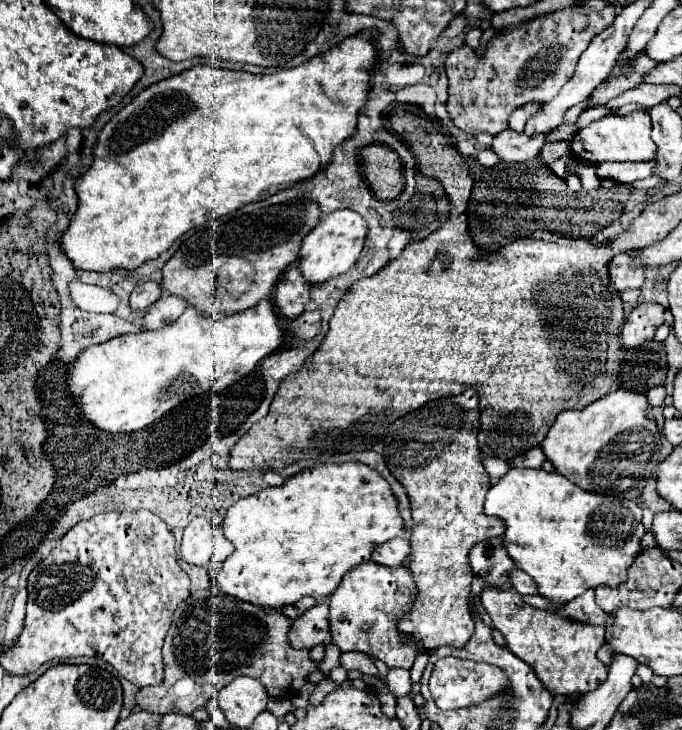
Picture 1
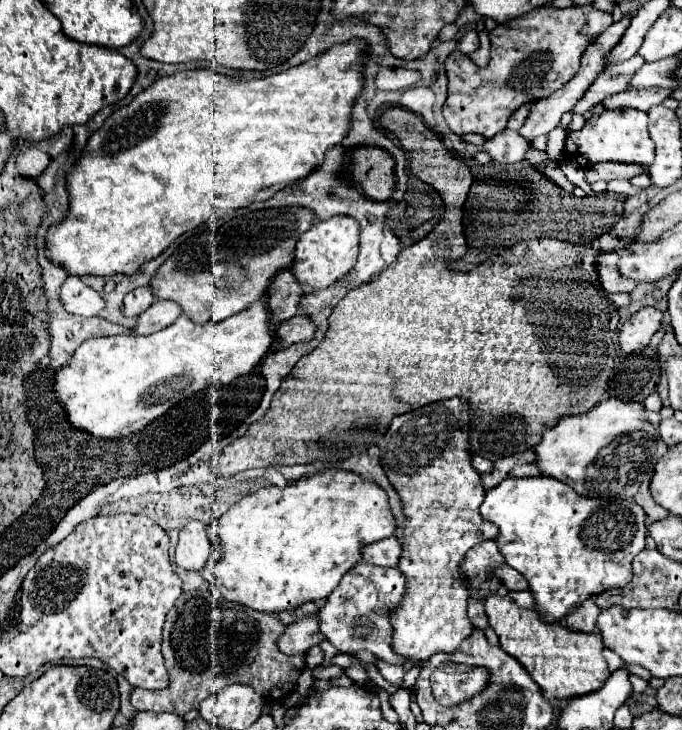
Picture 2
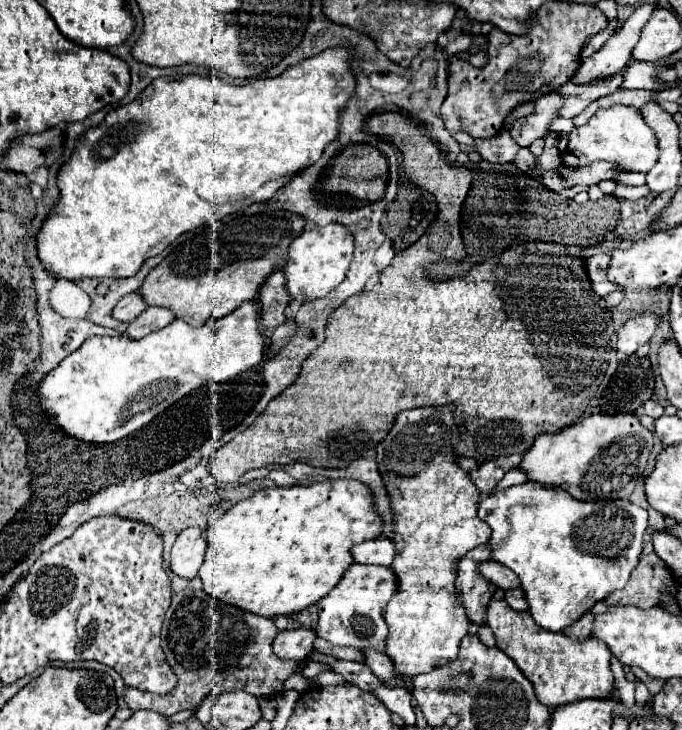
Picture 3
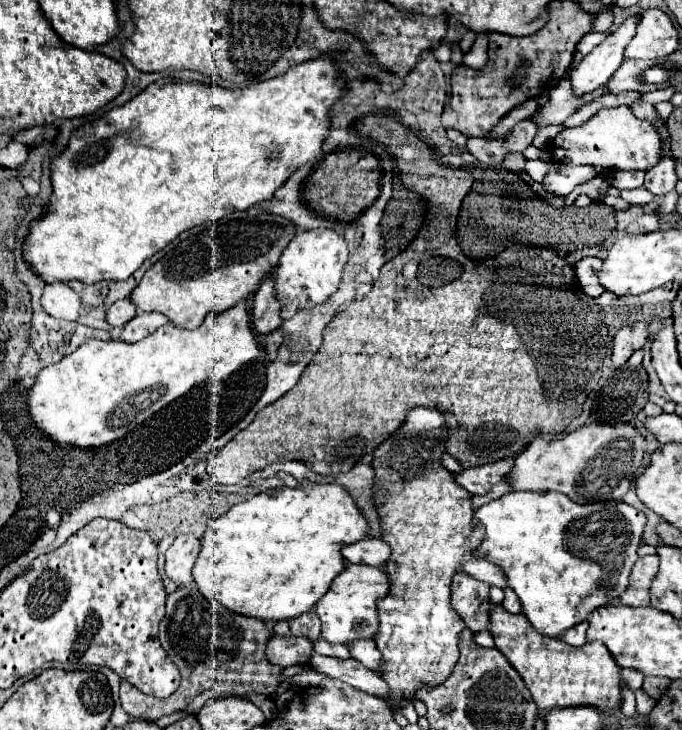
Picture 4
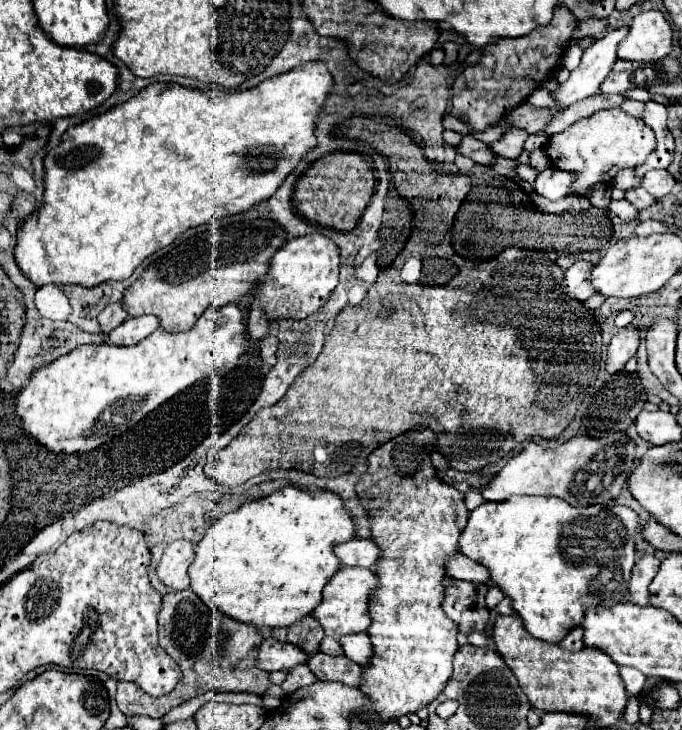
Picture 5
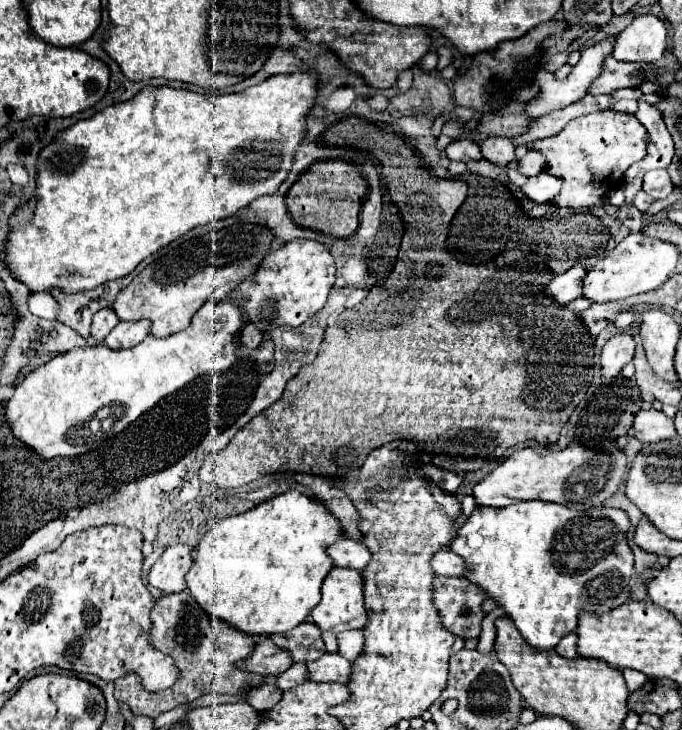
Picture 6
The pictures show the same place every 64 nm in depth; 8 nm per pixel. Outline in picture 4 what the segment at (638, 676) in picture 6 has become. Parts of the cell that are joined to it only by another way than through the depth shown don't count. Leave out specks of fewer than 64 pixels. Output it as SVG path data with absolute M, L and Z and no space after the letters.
M624 668L624 670L622 670L622 680L624 680L624 684L626 684L630 690L638 690L638 688L642 688L644 674L638 672L638 670L628 670L628 668Z

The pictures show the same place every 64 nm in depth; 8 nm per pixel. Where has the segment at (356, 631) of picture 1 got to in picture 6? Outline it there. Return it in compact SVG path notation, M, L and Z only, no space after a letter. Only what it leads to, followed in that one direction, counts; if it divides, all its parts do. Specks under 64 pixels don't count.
M334 568L322 582L322 598L318 606L312 610L312 620L320 630L328 630L334 634L362 628L368 622L364 598L362 598L362 578L358 570L350 568Z

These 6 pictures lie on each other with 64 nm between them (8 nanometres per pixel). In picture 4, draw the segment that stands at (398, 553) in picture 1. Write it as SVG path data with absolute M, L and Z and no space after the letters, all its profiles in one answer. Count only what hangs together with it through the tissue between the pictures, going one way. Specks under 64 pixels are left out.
M364 538L342 548L342 556L350 564L368 564L382 568L388 558L388 546L378 538Z

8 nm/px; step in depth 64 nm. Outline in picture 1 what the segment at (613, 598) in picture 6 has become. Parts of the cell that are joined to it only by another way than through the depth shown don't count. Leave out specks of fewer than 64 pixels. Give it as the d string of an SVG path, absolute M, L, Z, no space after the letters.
M514 468L504 474L498 484L490 486L484 502L484 514L504 520L506 530L502 542L508 556L514 560L518 570L534 578L538 594L554 606L568 604L576 596L582 596L588 588L624 584L628 578L628 568L640 552L640 540L646 534L642 524L642 508L638 502L584 492L560 474L530 468Z

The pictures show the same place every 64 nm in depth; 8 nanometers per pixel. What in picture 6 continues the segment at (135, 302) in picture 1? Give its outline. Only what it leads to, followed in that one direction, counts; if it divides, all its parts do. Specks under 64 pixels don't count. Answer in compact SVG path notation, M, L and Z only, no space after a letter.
M102 308L94 318L92 318L92 330L90 336L94 344L102 344L104 336L118 324L118 316L110 308Z

